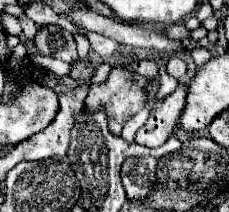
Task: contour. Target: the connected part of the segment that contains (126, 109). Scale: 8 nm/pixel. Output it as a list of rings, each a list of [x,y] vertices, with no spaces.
[[[134,72],[129,74],[110,73],[104,85],[92,85],[86,97],[88,113],[98,109],[106,111],[108,129],[112,135],[120,137],[124,123],[134,117],[140,109],[144,109],[146,102],[145,86],[151,81]]]

